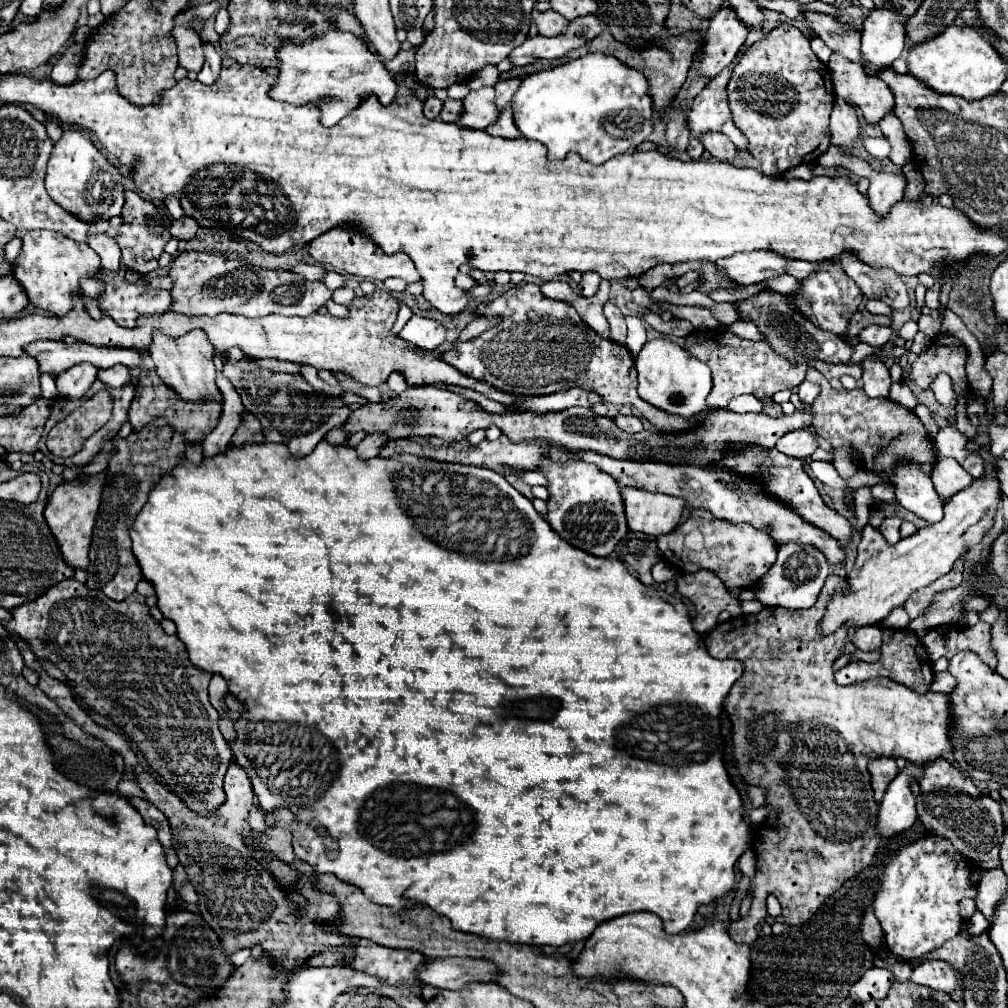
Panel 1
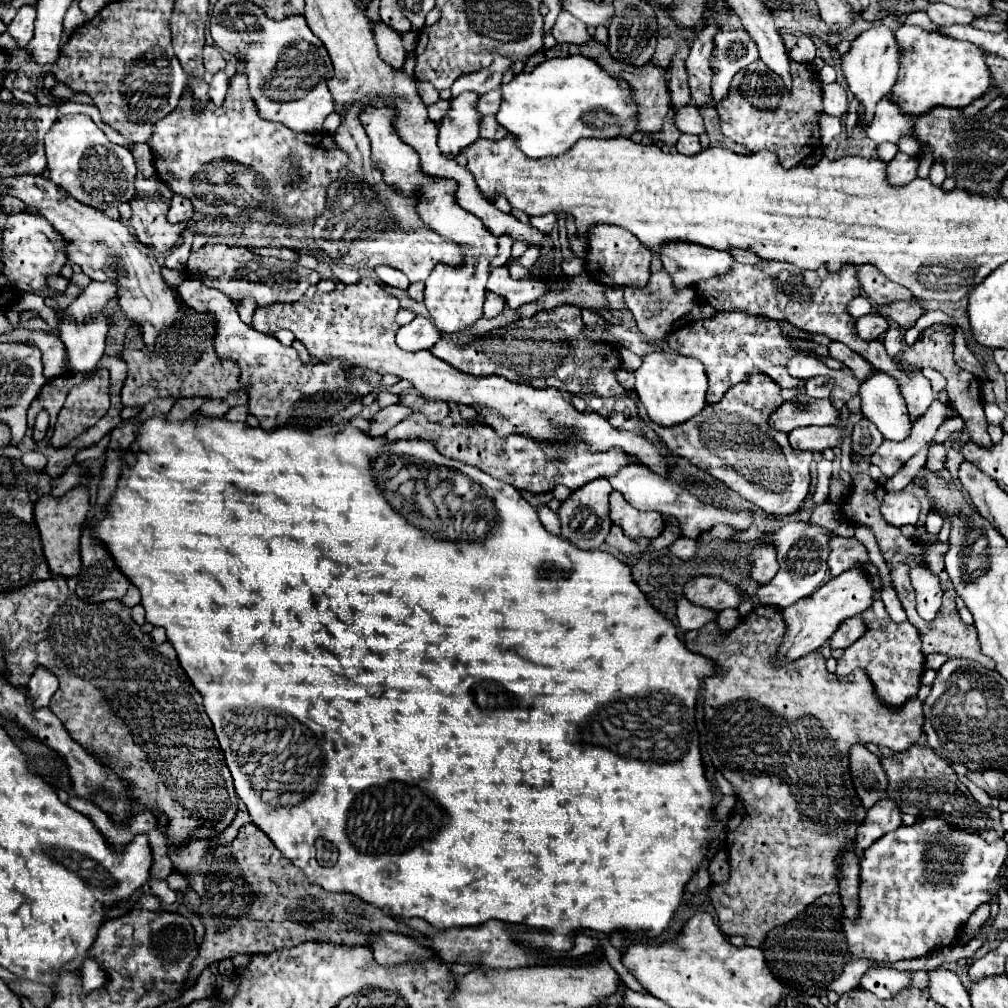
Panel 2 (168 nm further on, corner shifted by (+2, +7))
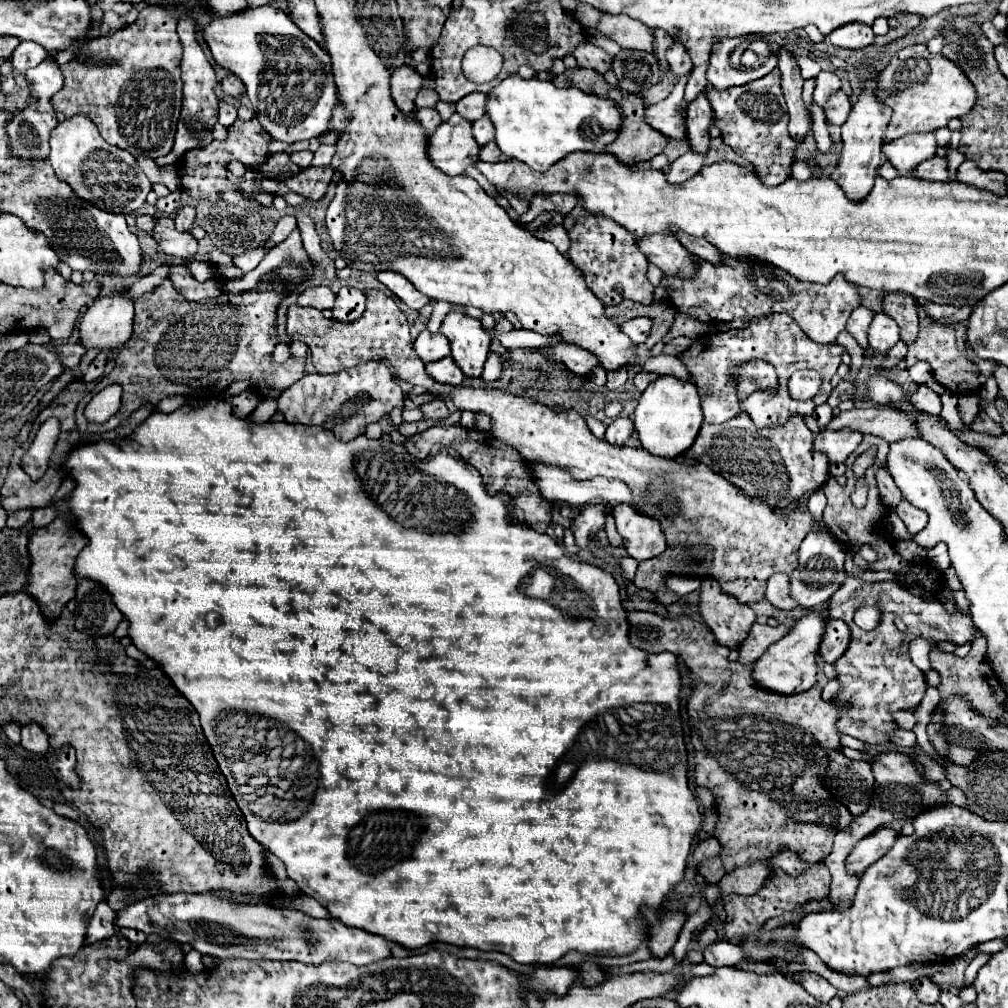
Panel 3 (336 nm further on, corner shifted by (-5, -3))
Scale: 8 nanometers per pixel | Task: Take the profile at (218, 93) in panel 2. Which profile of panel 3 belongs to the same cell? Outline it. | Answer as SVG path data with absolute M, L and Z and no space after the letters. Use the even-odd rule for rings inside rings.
M221 102L219 104L219 124L223 124L225 128L229 128L233 122L237 120L237 110L233 104Z

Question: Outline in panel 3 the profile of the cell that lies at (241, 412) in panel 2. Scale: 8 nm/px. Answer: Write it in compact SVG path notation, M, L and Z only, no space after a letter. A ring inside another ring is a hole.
M261 400L261 404L255 408L255 412L251 414L251 420L257 424L267 422L273 414L277 412L277 400Z

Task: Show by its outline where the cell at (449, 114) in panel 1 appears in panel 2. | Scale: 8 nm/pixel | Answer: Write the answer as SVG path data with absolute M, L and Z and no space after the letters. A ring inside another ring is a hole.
M438 100L436 104L432 104L432 106L428 108L428 116L430 116L430 120L438 124L438 122L444 118L444 114L448 112L448 106L450 106L450 100Z

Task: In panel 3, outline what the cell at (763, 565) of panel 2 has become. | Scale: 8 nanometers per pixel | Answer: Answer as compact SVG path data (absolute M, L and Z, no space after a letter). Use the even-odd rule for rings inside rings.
M775 574L767 582L767 600L781 610L793 610L797 608L795 600L791 598L791 588L789 588L789 576L787 574Z

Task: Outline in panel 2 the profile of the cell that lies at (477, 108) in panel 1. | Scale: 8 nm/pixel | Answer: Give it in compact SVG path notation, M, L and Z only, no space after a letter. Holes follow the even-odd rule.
M464 92L452 100L448 114L440 120L440 124L438 124L438 146L440 146L440 150L444 150L446 156L456 156L462 148L470 146L472 142L476 142L480 138L480 112L476 110L476 102L478 102L478 94Z

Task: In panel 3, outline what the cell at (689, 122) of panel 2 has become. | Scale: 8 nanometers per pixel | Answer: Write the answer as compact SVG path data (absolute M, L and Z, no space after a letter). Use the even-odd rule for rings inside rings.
M681 76L673 88L673 92L669 94L669 98L645 106L645 120L651 128L655 128L657 132L661 132L667 138L685 138L685 114L679 112L679 104L683 100L683 90L687 84L687 76Z

